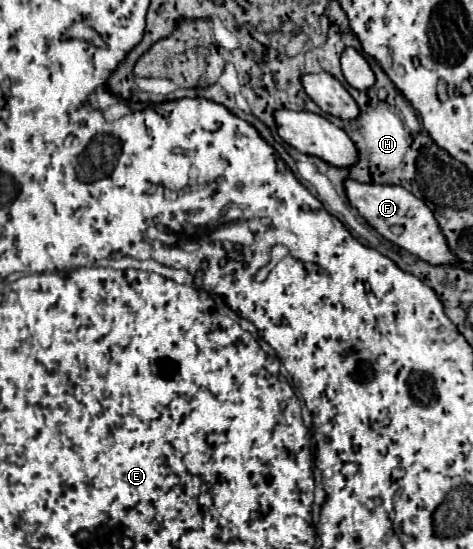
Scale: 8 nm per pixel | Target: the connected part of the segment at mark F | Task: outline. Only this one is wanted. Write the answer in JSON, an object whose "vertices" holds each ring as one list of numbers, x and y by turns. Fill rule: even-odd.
{"vertices":[[344,180,344,190,350,206,354,206,360,216,388,242,408,250,420,260,430,264,456,264,456,256,448,252,440,226,428,206,422,200,416,200,412,192,402,186,378,186,378,184,360,184,356,180]]}

